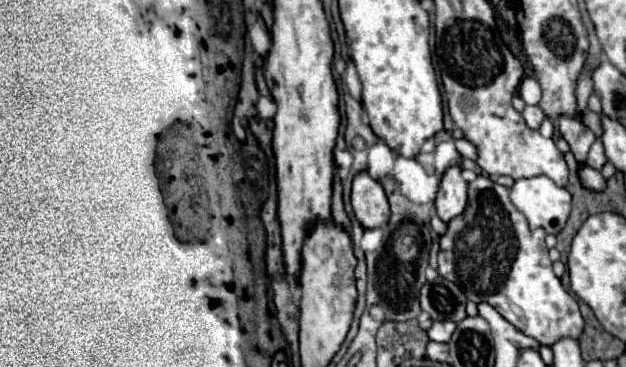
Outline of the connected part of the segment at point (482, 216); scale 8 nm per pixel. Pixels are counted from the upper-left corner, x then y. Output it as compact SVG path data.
M476 177L468 185L468 207L462 215L448 223L444 235L440 235L438 273L442 265L442 277L456 283L464 295L474 303L492 305L508 323L528 337L534 337L540 345L552 347L562 337L578 339L584 331L584 319L580 315L578 301L562 287L560 279L552 271L548 247L544 243L546 231L530 229L526 217L508 199L508 189L494 183L488 177Z

